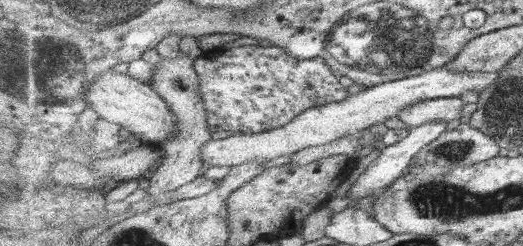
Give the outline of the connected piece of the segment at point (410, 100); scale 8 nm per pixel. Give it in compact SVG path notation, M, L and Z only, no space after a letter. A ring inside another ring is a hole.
M436 68L428 70L420 75L406 77L396 81L386 81L380 85L366 88L352 94L340 103L330 103L309 109L290 121L288 125L266 131L260 134L234 134L226 139L214 139L203 150L203 161L206 168L214 166L240 166L250 161L270 161L288 154L296 154L298 151L310 147L329 145L342 137L351 137L352 134L365 133L372 125L385 123L390 117L398 117L402 109L418 102L429 99L442 99L450 97L462 97L468 91L479 91L481 95L490 85L496 84L495 73L482 72L456 72L450 68Z

